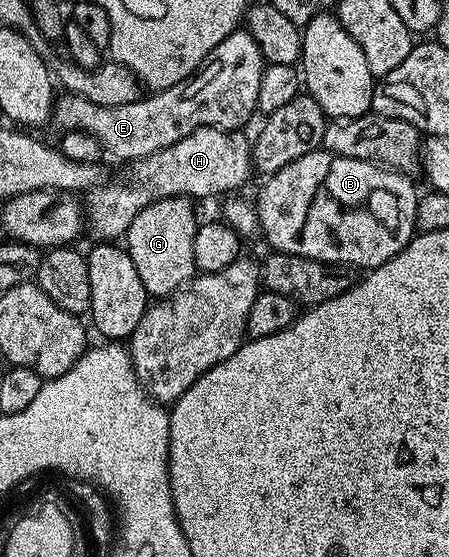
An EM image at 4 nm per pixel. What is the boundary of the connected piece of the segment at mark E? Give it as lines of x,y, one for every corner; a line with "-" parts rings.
237,29
229,37
225,37
225,41
217,45
217,49
207,54
206,62
194,75
182,79
177,85
164,91
144,94
129,105
93,105
93,101
85,101
85,97
60,94
53,107
53,123
56,123
63,133
83,131
87,135
92,135
104,152
115,159
127,159
126,161
144,159
157,153
157,149
169,149
169,145
177,145
181,137
189,137
189,133
202,127
219,127
223,131
246,128
251,114
256,114
259,105
257,92
261,89
264,66
265,60
257,41
253,41
253,37
246,29

